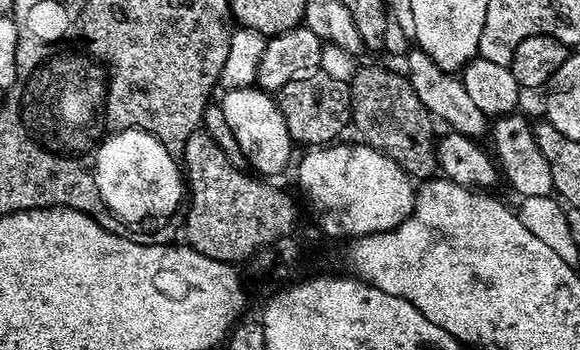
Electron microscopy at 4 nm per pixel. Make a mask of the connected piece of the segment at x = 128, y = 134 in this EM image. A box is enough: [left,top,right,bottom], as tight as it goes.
[93,128,185,226]

